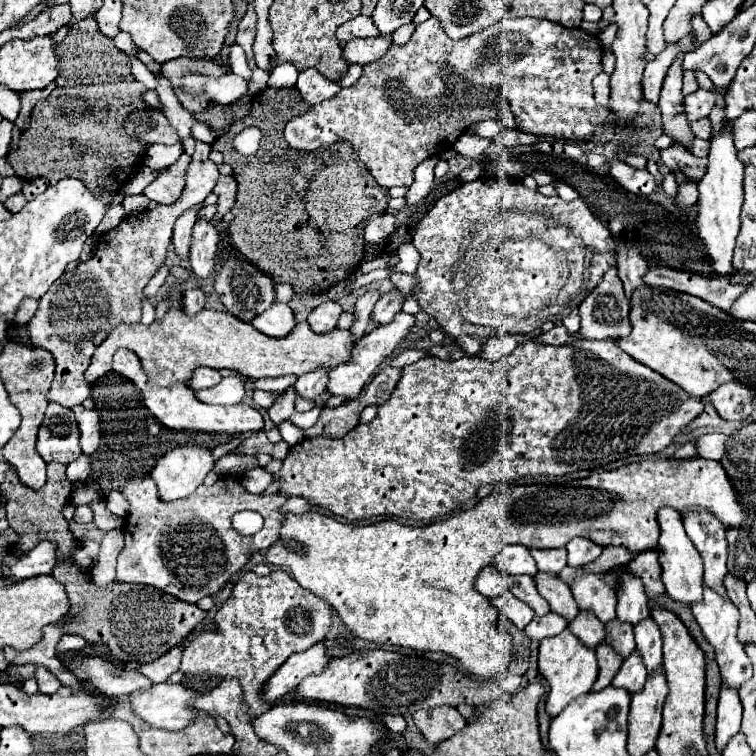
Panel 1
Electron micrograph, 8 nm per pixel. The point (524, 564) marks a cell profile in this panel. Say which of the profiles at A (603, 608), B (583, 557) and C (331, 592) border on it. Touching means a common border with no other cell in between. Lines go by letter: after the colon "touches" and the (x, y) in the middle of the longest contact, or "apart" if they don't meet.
A: apart
B: apart
C: touches (508, 544)

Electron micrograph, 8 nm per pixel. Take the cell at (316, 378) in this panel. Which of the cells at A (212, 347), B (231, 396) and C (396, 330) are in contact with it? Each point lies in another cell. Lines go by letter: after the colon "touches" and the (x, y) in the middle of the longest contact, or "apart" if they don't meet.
A: touches (313, 371)
B: apart
C: touches (326, 380)

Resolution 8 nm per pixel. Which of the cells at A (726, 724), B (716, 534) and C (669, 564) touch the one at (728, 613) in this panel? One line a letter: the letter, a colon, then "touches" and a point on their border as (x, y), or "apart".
A: touches (730, 686)
B: touches (715, 590)
C: touches (700, 598)

